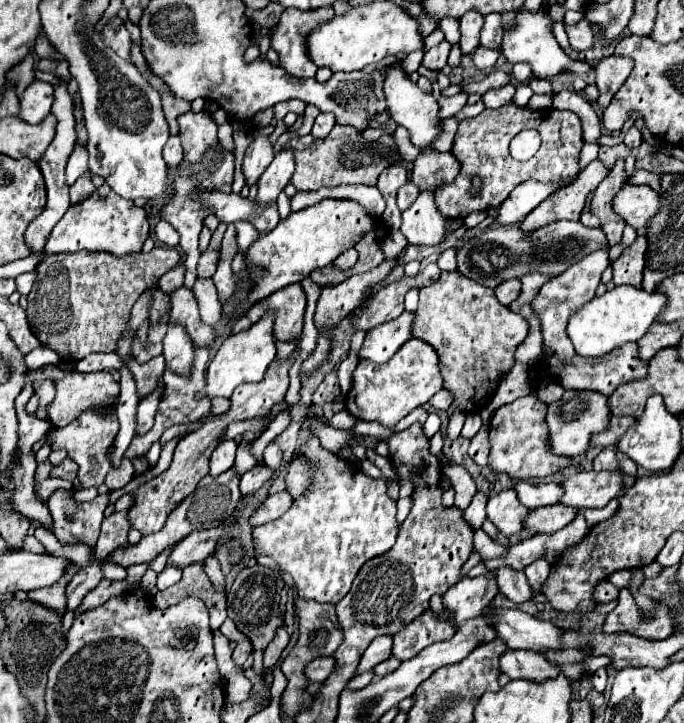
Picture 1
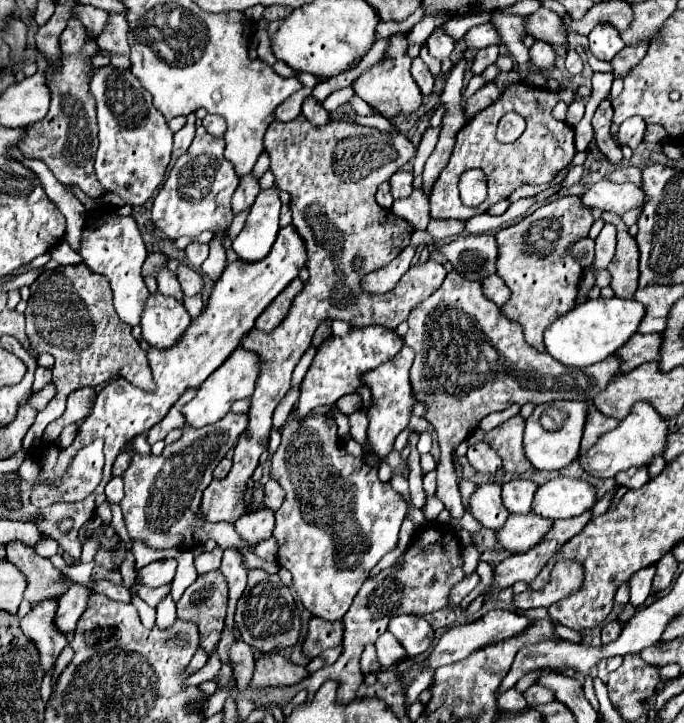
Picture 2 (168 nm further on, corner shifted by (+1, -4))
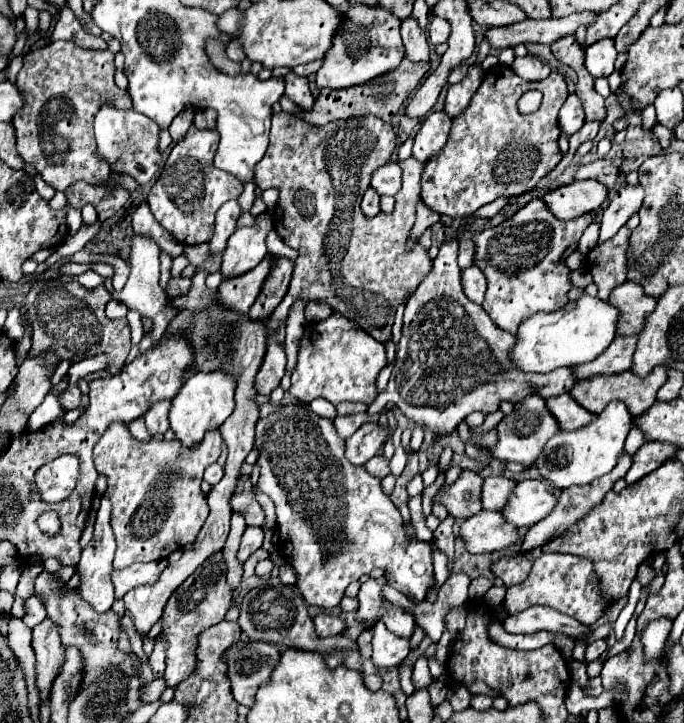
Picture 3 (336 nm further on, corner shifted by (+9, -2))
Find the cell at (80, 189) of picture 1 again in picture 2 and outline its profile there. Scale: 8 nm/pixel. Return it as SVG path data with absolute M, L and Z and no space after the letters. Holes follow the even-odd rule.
M71 17L67 29L61 35L59 63L53 63L45 69L47 87L51 91L49 113L41 121L23 127L25 139L21 139L19 143L19 149L27 157L47 163L59 183L77 185L91 199L103 197L107 193L93 171L93 155L97 151L97 111L95 99L89 91L89 79L95 71L95 67L91 65L91 57L97 55L97 51L97 43L87 37L85 27L79 23L79 19Z

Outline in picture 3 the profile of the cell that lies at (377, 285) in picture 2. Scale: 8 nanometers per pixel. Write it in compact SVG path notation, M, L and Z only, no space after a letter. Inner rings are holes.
M419 203L417 205L417 221L415 221L415 225L413 225L411 233L409 233L409 239L407 239L405 249L411 251L417 245L419 237L423 235L423 231L429 229L429 227L433 227L435 223L439 223L439 213L433 213L425 203Z

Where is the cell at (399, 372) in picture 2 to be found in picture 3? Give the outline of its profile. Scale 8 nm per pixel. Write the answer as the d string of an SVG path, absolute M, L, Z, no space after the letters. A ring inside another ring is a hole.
M379 423L361 425L345 443L345 457L353 465L365 465L385 443L389 431Z

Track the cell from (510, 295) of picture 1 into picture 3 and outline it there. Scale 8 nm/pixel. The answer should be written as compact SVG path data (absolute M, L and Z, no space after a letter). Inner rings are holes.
M477 265L463 271L463 289L465 289L465 295L473 303L483 303L487 281L485 281L485 275L481 273L481 269L477 269Z

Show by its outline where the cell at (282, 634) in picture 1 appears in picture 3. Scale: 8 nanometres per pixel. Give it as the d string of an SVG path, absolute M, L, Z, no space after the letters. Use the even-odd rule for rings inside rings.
M245 639L237 641L225 657L237 703L253 707L257 689L271 679L271 673L279 663L281 653L275 645Z

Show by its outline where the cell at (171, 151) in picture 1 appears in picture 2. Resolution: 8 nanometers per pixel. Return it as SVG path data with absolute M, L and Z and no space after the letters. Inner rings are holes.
M193 112L189 115L189 117L187 117L187 123L183 125L183 129L175 133L175 143L173 143L173 159L181 157L181 155L187 151L187 147L191 145L191 141L193 141L193 137L195 137L196 132L195 121L196 115L195 112Z

